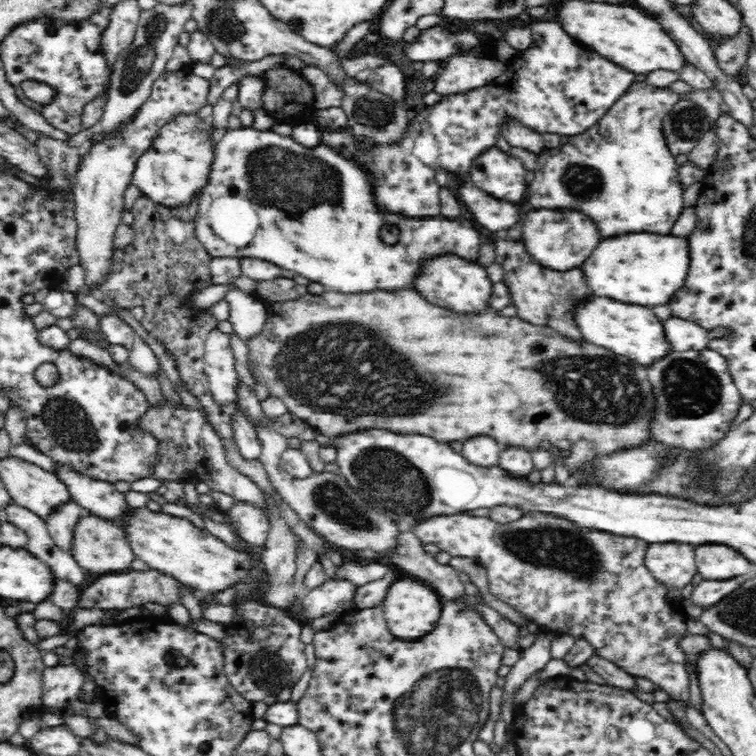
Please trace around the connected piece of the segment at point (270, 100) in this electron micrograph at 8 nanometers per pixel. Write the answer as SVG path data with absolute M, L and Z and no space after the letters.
M276 63L266 67L262 72L262 82L258 85L260 89L261 107L268 117L272 118L272 126L292 125L312 120L316 108L316 85L308 81L300 70L296 70L286 63Z

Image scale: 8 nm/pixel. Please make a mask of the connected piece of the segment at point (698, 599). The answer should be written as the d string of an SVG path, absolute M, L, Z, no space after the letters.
M728 578L728 580L702 580L692 588L690 601L702 609L712 607L728 594L732 594L736 588L740 588L744 580L742 578Z

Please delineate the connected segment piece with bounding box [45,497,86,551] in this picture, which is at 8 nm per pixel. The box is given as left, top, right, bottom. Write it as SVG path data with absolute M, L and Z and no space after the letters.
M72 497L61 500L51 506L50 512L45 516L45 521L50 535L62 549L69 550L69 538L76 519L86 512L85 508Z

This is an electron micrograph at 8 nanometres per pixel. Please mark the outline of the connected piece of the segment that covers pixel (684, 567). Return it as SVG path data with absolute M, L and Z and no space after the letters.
M680 543L649 544L645 564L664 584L686 584L696 574L694 546Z

